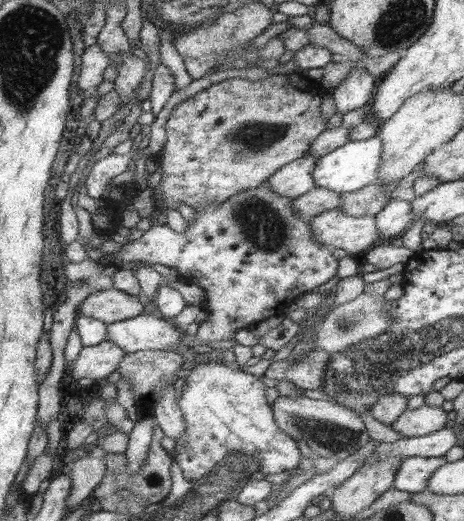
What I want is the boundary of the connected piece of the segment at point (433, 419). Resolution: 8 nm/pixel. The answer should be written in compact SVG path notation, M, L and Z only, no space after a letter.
M424 404L417 410L405 410L390 426L403 438L427 436L446 428L447 415L442 407L432 408Z

